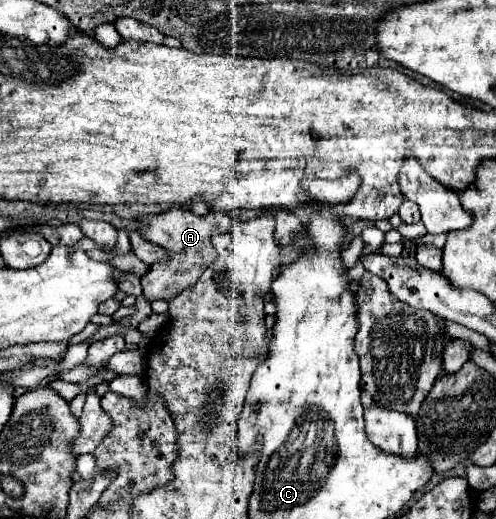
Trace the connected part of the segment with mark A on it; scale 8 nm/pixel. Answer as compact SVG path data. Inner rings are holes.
M173 207L159 215L143 215L141 219L137 219L137 223L139 223L139 233L143 235L143 239L163 247L169 255L165 261L151 265L149 271L141 277L143 291L149 301L167 299L165 293L169 293L169 299L173 299L183 289L195 285L199 277L203 275L203 271L213 263L211 235L229 231L235 225L235 221L227 213L209 211L207 215L195 215L187 207Z

